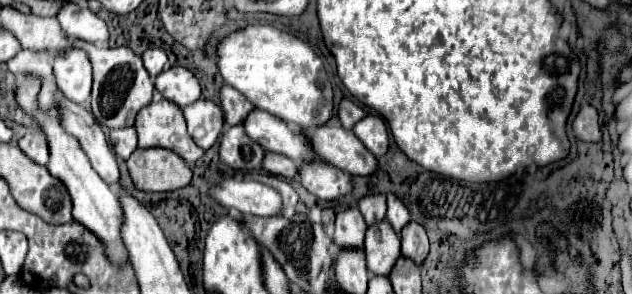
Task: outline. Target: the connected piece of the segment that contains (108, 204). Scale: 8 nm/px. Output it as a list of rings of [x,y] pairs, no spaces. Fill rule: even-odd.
[[[23,77],[19,83],[17,83],[17,103],[19,107],[35,117],[41,125],[41,129],[45,131],[47,135],[47,143],[49,143],[49,153],[51,153],[51,159],[47,163],[47,169],[53,177],[59,177],[65,185],[67,185],[67,191],[73,199],[73,219],[81,225],[85,225],[89,231],[93,231],[105,245],[107,249],[107,255],[113,263],[123,263],[123,261],[129,261],[127,257],[127,251],[123,247],[123,241],[119,237],[119,227],[121,227],[121,209],[119,209],[119,201],[117,201],[117,195],[113,193],[113,189],[93,171],[89,159],[85,157],[85,153],[81,151],[79,143],[67,135],[59,121],[57,121],[57,113],[55,111],[49,111],[49,113],[41,113],[37,109],[37,93],[39,93],[39,79],[37,77]]]

